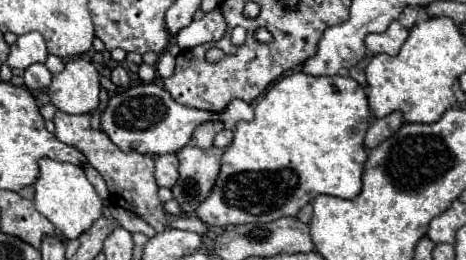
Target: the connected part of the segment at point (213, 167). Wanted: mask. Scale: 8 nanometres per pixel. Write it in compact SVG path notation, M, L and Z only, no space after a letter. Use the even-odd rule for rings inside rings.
M186 145L178 151L180 179L172 187L172 195L178 201L182 213L192 215L210 195L212 183L220 171L220 157L222 151L218 147L200 149Z

